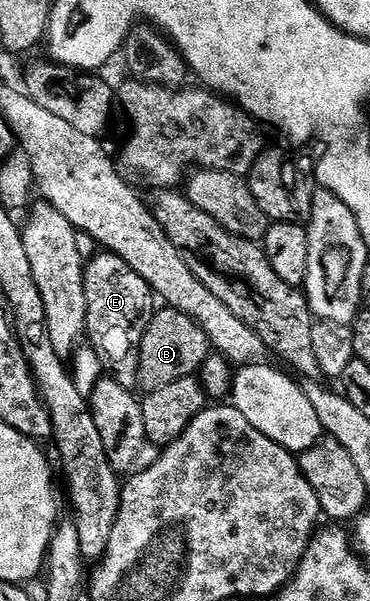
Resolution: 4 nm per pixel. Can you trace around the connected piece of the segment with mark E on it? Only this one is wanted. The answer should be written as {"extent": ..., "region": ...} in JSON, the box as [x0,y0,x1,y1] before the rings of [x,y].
{"extent":[84,251,156,390],"region":[[[107,251],[99,252],[87,260],[84,290],[87,342],[95,353],[100,354],[107,376],[113,377],[124,389],[135,390],[140,384],[140,343],[156,310],[155,294],[120,256]]]}

